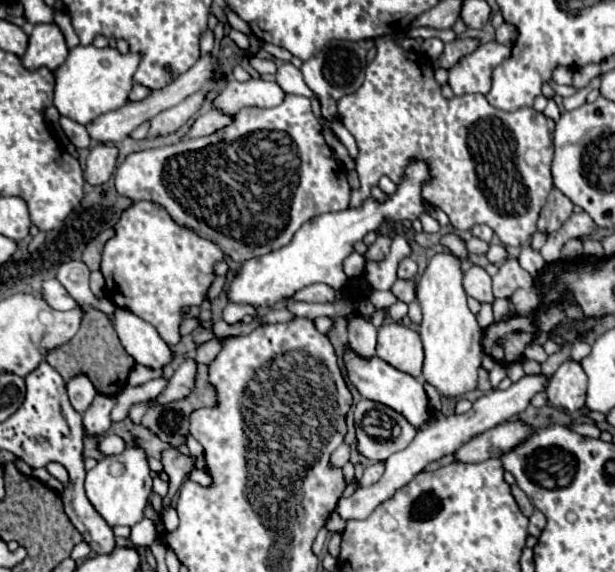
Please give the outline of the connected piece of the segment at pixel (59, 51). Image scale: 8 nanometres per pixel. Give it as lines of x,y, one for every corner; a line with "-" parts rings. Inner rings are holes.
39,23
33,27
33,33
29,37
29,47
21,57
21,61
31,71
43,65
53,71
59,65
63,65
63,61
67,59
67,53
69,53
69,47
59,25

